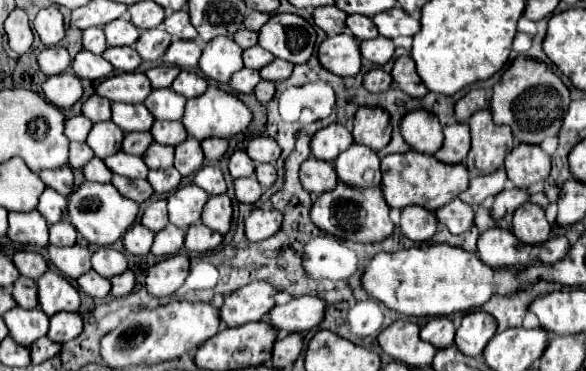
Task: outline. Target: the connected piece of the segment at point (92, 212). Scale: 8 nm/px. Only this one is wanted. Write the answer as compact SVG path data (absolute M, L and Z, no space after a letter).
M82 182L70 196L68 196L68 220L70 224L90 242L96 246L110 246L124 232L134 224L138 216L138 204L124 198L112 184L98 184L98 182Z

